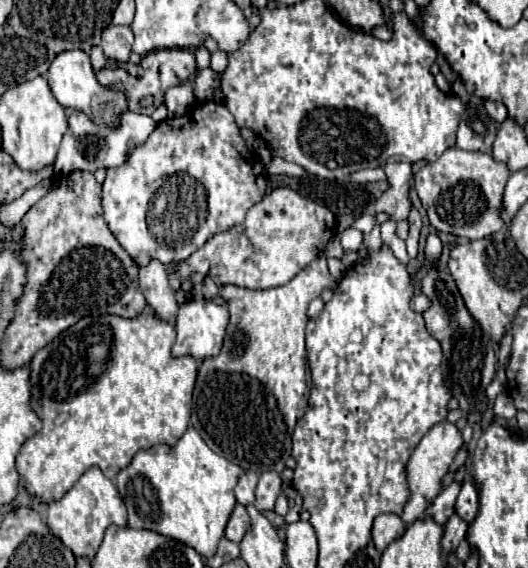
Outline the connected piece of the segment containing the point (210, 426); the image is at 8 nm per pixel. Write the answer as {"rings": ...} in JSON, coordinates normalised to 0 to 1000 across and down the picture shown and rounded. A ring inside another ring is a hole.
{"rings":[[[602,449],[580,474],[572,474],[549,498],[519,509],[477,512],[462,505],[428,502],[420,505],[420,523],[432,530],[436,544],[436,572],[424,593],[420,618],[402,629],[386,632],[386,643],[375,653],[371,685],[367,685],[367,710],[364,710],[364,748],[383,762],[383,773],[405,798],[458,819],[470,829],[500,833],[523,829],[534,833],[542,822],[542,808],[553,794],[553,759],[561,741],[576,731],[583,717],[587,695],[589,660],[580,636],[580,604],[576,604],[576,579],[583,569],[580,548],[583,533],[614,509],[629,509],[633,491],[621,477],[617,452]]]}

